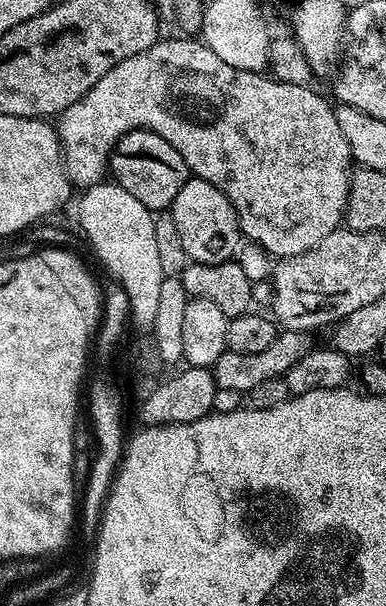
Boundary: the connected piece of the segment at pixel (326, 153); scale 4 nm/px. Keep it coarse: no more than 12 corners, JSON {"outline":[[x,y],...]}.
{"outline":[[160,39],[57,117],[67,177],[161,134],[274,258],[344,223],[314,87]]}

